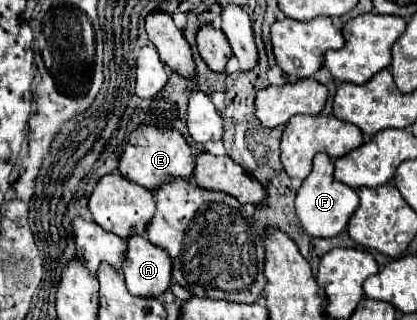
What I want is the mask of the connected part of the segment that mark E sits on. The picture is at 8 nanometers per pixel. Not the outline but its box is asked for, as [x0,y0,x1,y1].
[119,127,195,191]

